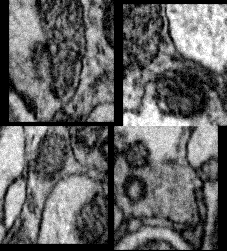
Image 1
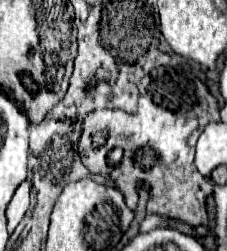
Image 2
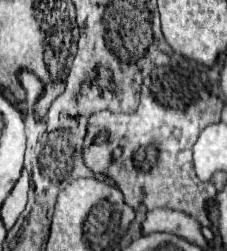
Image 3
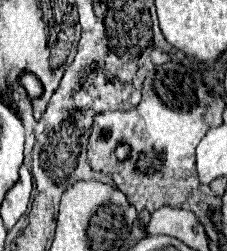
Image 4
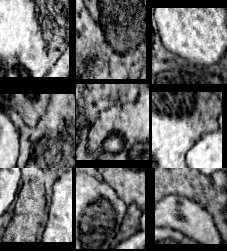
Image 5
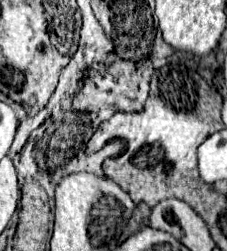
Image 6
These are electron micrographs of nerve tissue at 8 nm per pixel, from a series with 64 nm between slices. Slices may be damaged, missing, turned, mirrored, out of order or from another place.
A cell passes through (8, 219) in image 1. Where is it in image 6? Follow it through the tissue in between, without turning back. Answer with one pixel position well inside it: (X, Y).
(5, 189)

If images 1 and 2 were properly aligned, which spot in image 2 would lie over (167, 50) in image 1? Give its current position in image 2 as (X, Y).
(158, 46)

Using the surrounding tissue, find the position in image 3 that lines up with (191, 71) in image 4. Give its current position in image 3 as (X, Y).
(190, 72)

